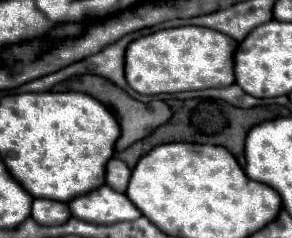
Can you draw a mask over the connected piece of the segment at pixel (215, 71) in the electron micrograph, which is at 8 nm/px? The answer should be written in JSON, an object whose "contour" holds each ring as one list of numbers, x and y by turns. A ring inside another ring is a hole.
{"contour":[[178,26,158,30,136,38,128,44,124,56,124,72,128,86,138,94,174,94,186,90,220,88,234,84,232,52,236,42,216,30,202,26]]}

